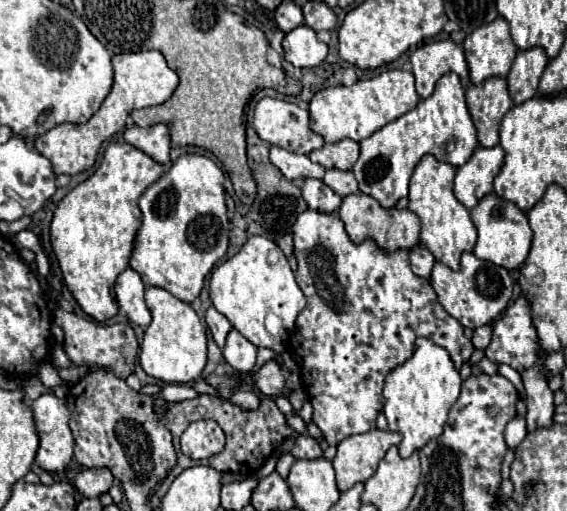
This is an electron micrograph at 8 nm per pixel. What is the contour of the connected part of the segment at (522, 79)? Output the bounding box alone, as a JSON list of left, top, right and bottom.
[507,47,549,105]

